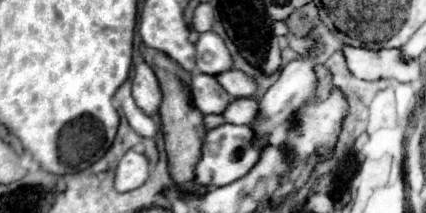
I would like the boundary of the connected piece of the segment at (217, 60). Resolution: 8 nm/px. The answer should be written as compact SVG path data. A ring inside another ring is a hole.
M212 30L200 34L196 42L196 68L210 76L232 68L232 58L224 46L224 40Z

